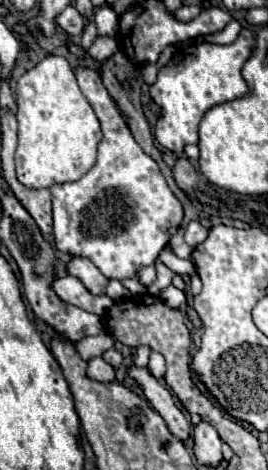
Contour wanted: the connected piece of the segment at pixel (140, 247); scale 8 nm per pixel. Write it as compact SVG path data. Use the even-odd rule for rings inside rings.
M74 68L74 72L82 94L86 96L86 100L90 102L90 106L94 108L100 120L102 140L98 144L98 160L94 168L80 180L56 184L52 190L54 246L70 256L90 258L106 278L116 278L116 280L136 278L142 266L154 264L162 248L168 244L170 236L178 230L184 216L182 204L168 188L158 164L148 154L144 154L144 150L136 144L126 124L126 118L122 116L114 100L108 96L108 90L104 88L100 76L88 68Z

